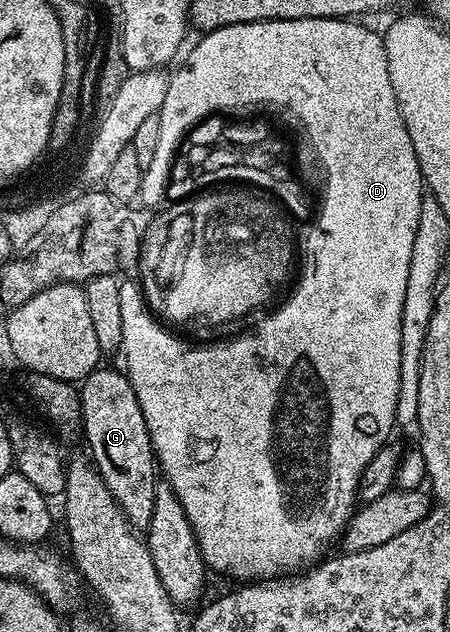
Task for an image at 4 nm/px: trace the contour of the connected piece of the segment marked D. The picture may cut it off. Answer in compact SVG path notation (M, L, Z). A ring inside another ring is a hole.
M307 17L306 19L294 19L293 21L251 21L250 23L242 23L241 25L227 25L221 29L213 29L205 32L204 37L192 49L192 54L188 57L188 62L181 67L175 74L171 74L168 82L168 90L166 91L166 99L162 99L162 107L160 108L160 122L162 123L160 137L158 139L158 148L154 154L154 159L150 163L150 167L144 170L144 178L142 179L142 187L140 188L139 200L145 201L148 205L159 206L160 200L165 200L168 192L168 183L173 176L174 170L172 165L176 161L176 151L180 147L180 141L190 131L190 127L194 127L196 117L204 117L204 112L211 112L212 109L223 110L231 114L253 114L260 115L260 112L265 109L268 113L277 113L282 120L288 125L293 125L296 129L301 129L304 132L306 140L312 144L312 149L316 152L316 157L320 160L320 165L324 168L324 198L321 199L320 205L318 201L318 212L315 214L316 225L320 229L312 229L308 233L308 242L305 243L304 249L302 245L302 261L304 257L304 270L299 270L298 277L301 281L295 282L296 290L292 293L292 298L281 307L277 313L272 313L264 322L261 323L257 329L249 328L247 331L241 332L239 335L217 341L215 343L189 343L187 340L179 341L175 337L175 332L167 333L163 329L161 322L150 312L148 306L145 304L145 298L141 290L141 286L134 280L125 280L120 287L120 294L122 295L122 358L124 357L123 368L126 370L126 376L130 384L134 387L134 395L138 399L138 403L142 407L142 415L146 419L146 427L150 435L150 443L152 444L152 452L155 453L158 462L159 472L162 474L163 480L168 482L168 488L174 491L174 495L178 495L178 503L182 503L182 511L186 511L186 519L190 519L190 527L196 536L196 542L200 548L201 555L204 556L204 564L209 570L212 569L216 573L225 573L228 577L237 577L237 582L240 583L268 583L273 579L284 579L289 575L299 574L301 571L307 571L317 564L329 552L327 551L331 545L343 534L345 527L348 526L348 520L351 519L354 510L358 505L358 490L360 487L360 476L362 471L366 471L366 463L370 463L370 459L374 459L374 455L381 447L389 440L388 437L392 433L392 424L396 421L396 404L400 401L400 392L402 386L400 383L400 340L402 339L402 307L406 299L406 279L410 279L410 255L414 251L414 235L418 227L418 219L422 211L422 203L426 196L426 186L424 184L424 176L418 167L418 155L414 155L414 143L410 143L410 131L406 131L406 123L402 119L402 111L398 111L398 99L394 99L394 87L390 87L390 71L386 67L386 51L384 50L384 39L379 32L375 33L372 29L367 29L364 25L359 25L361 22L356 19L348 19L343 23L339 17Z

